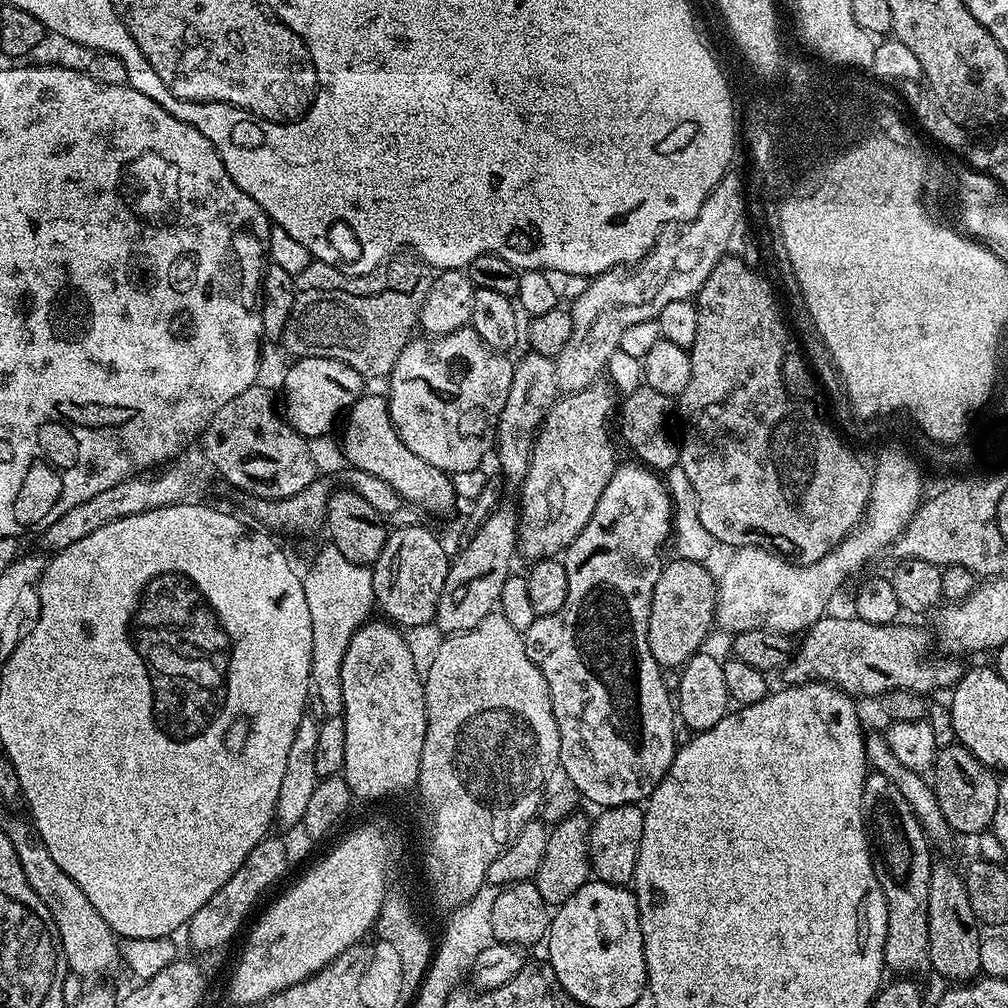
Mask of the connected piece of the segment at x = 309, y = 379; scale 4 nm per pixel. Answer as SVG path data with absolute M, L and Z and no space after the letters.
M301 356L293 359L291 363L292 365L284 372L282 415L298 434L309 438L324 436L335 426L336 415L340 411L343 413L351 409L360 399L365 391L365 377L360 376L358 370L346 366L346 362L338 362L338 358Z

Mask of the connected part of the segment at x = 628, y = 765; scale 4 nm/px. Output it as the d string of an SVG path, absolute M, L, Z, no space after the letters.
M631 462L632 464L621 463L617 467L616 471L612 473L610 482L606 484L606 490L602 492L602 498L598 498L598 506L594 506L594 514L590 514L590 522L586 522L586 526L581 530L574 538L574 542L570 542L567 548L562 553L562 559L564 562L564 569L566 570L566 582L568 583L568 589L566 590L566 602L562 606L562 610L558 610L554 614L549 616L538 616L535 622L530 626L530 630L526 630L522 635L524 638L524 645L526 646L526 654L530 654L530 662L534 662L542 670L542 674L546 678L546 686L550 686L550 702L552 703L552 709L554 710L554 722L558 722L558 738L560 739L560 763L559 767L564 768L564 772L568 775L568 780L573 784L571 787L575 789L581 797L585 796L592 804L597 804L597 809L603 810L606 808L613 808L614 806L622 806L623 804L635 804L639 805L641 802L647 801L648 797L652 795L652 791L662 782L662 778L670 770L672 760L676 757L676 749L678 747L678 739L676 740L676 728L678 729L678 716L674 711L674 700L670 695L670 688L664 685L665 673L660 667L660 663L654 658L654 654L650 654L650 642L648 641L648 619L650 618L650 602L654 598L654 586L658 582L658 574L662 567L662 559L660 560L660 547L664 543L669 543L670 537L674 532L674 517L672 515L672 509L670 508L671 496L668 494L668 485L663 479L660 480L653 469L639 463Z

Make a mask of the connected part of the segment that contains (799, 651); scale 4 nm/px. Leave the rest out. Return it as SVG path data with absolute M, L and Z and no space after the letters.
M824 615L803 633L801 640L804 641L798 644L791 660L782 669L785 685L823 682L833 684L853 698L879 698L895 688L911 688L921 694L936 692L939 688L948 690L966 671L965 665L960 665L956 658L927 660L924 647L928 640L930 644L929 633L927 636L912 624L871 624L859 618L847 620L844 616L832 615Z

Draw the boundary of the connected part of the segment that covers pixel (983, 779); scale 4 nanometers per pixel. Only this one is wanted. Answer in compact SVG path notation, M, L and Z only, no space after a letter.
M959 742L939 749L936 761L930 769L930 783L938 798L938 807L942 810L942 818L952 828L953 833L975 838L981 832L991 829L994 810L998 810L998 790L1000 780L993 769L988 768L970 750L966 750Z

